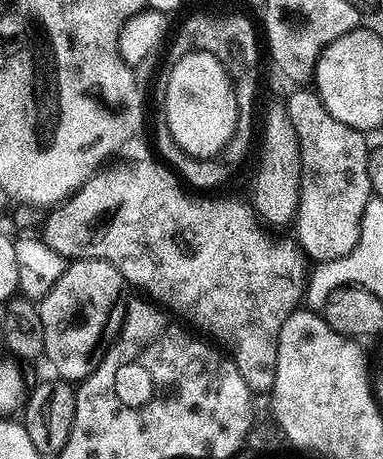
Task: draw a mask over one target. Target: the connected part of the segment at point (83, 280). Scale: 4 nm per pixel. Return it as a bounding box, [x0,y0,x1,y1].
[37,257,124,383]

